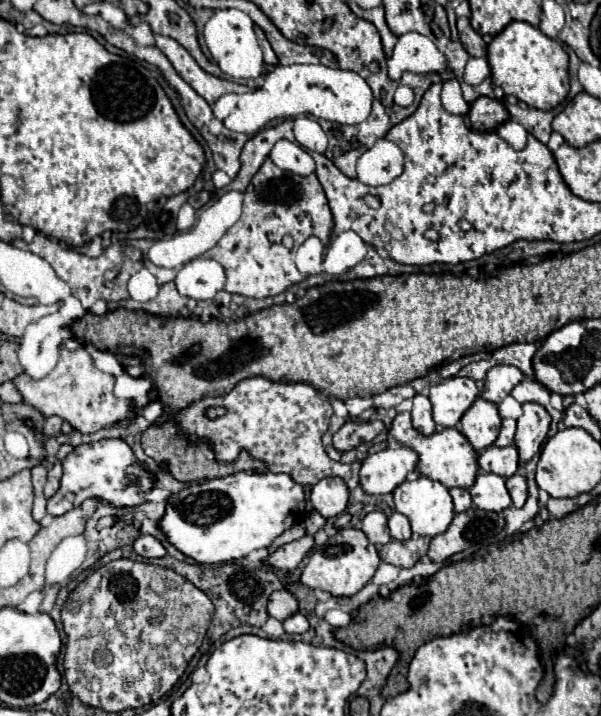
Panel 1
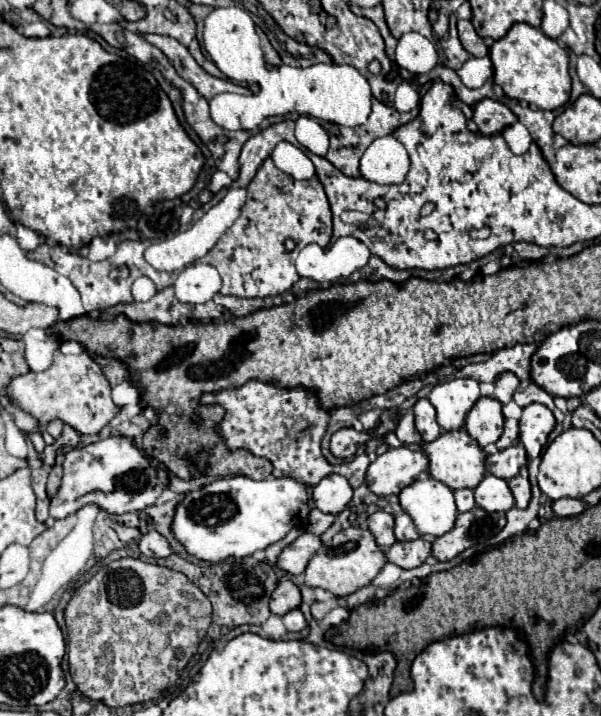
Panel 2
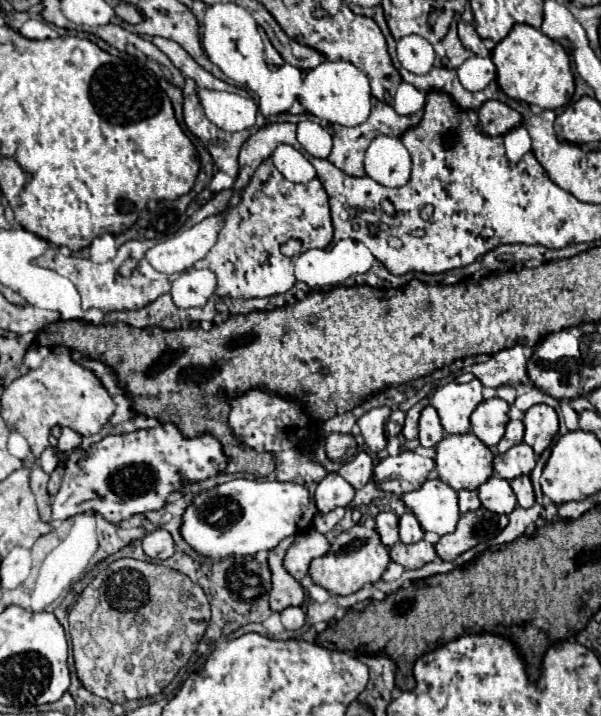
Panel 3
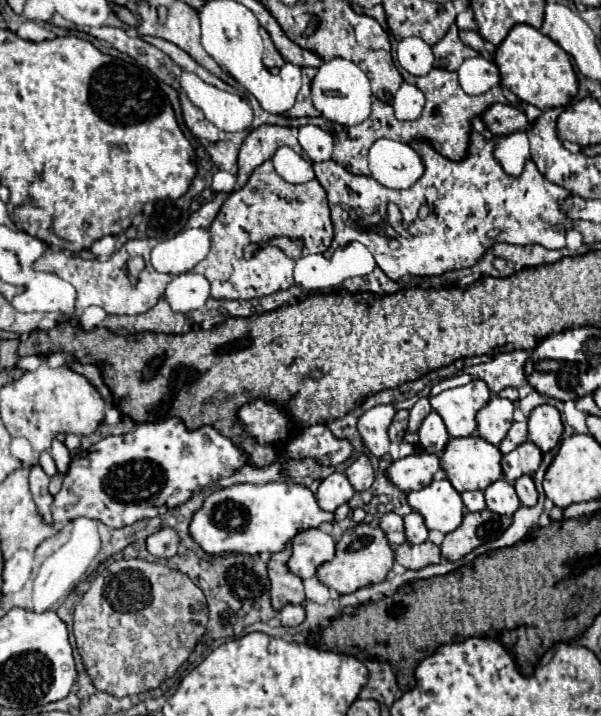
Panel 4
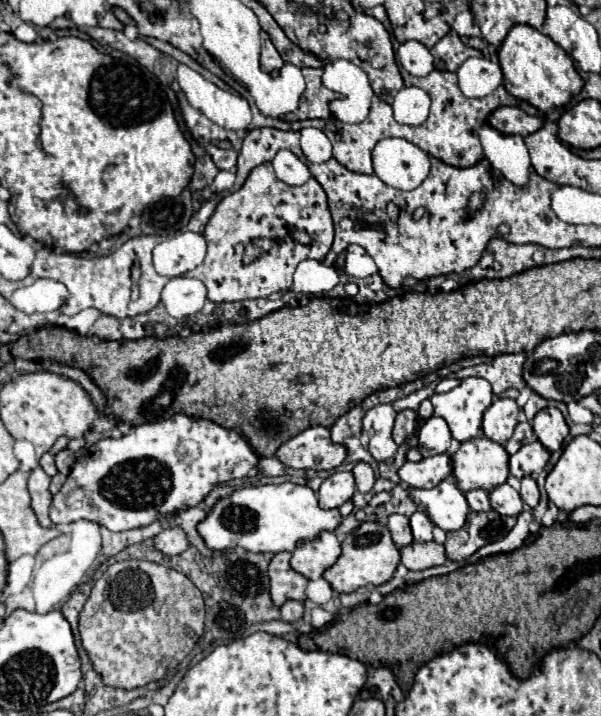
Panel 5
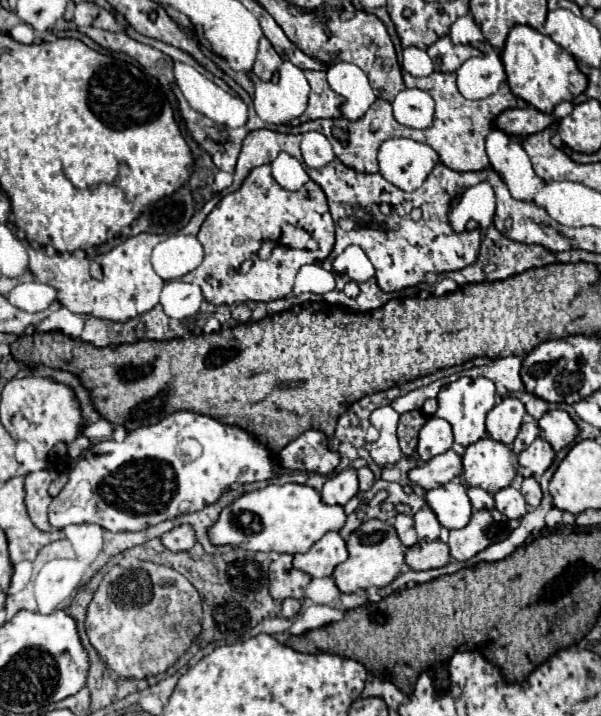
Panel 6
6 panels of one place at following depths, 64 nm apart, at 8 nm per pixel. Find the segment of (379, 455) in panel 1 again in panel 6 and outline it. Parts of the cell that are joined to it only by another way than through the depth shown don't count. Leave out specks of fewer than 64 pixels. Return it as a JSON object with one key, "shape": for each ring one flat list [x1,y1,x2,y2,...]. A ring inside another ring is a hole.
{"shape":[[448,450,446,454,434,456,428,464,422,464,414,468,412,472,408,472,408,478,412,484,432,490,432,488,448,484,452,478,462,476,462,470,464,470,462,456,456,454,454,450]]}

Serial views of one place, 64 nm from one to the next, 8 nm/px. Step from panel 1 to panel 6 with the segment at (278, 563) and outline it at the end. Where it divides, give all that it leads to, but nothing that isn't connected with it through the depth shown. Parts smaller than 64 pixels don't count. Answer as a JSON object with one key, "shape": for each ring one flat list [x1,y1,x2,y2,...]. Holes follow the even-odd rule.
{"shape":[[338,532,324,534,306,554,294,556,294,568,310,574,312,578,332,576,334,568,348,560,346,542]]}

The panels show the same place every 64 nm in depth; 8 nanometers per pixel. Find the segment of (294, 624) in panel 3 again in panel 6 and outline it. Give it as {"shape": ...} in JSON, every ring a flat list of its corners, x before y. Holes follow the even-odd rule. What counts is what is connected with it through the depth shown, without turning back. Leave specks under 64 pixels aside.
{"shape":[[286,598,286,600,282,602,282,616,284,616,284,618,292,618,292,616,298,614,300,608,302,608,300,600,296,600,296,598]]}

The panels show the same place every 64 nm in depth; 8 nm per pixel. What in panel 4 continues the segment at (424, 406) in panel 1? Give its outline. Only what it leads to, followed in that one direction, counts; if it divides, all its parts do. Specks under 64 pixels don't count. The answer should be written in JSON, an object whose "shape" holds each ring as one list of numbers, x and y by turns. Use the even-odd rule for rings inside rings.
{"shape":[[430,412,426,416,426,420,418,430,418,436,420,436,420,450,424,454,440,454,450,440,446,424,444,420,440,420,436,412]]}

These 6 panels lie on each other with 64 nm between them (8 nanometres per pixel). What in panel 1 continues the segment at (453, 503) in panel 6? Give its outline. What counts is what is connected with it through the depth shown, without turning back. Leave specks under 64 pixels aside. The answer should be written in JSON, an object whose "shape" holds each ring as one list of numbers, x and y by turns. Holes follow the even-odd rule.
{"shape":[[420,476,418,480,410,480,410,482,400,484,394,492,394,502,396,502,396,510,400,514,408,516,408,520,412,524,412,532,420,534,420,536,430,536,430,538,446,532,454,514,456,514,448,488,440,482,424,478,424,476]]}

